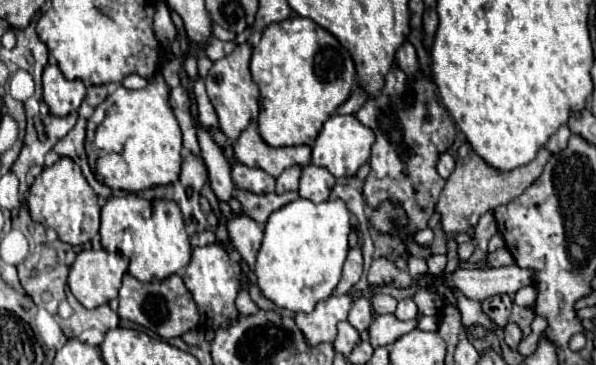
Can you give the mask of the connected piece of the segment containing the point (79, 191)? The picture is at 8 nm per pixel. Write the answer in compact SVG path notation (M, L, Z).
M61 157L55 165L43 169L43 173L35 179L35 183L29 189L27 207L31 219L41 223L43 227L53 227L63 243L83 245L91 241L93 235L99 233L97 195L89 187L79 165L69 157Z

